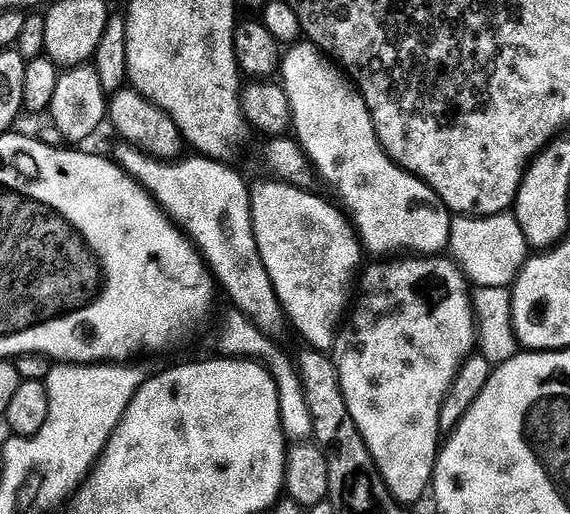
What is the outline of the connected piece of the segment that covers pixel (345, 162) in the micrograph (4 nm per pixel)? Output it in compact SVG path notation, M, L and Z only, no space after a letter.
M296 42L286 49L281 56L281 83L285 94L289 98L289 106L291 107L291 123L293 125L294 139L299 141L299 145L307 151L307 159L315 168L335 187L337 195L343 199L342 207L349 213L350 223L353 225L358 239L364 245L367 244L371 248L375 248L380 244L383 248L416 248L419 254L439 254L448 247L451 239L451 223L447 208L443 205L443 201L439 199L434 190L432 190L424 180L418 180L416 176L400 168L395 164L384 152L379 145L379 140L375 137L374 129L371 127L371 116L367 113L367 107L363 104L363 97L359 95L354 84L350 79L328 57L324 56L314 44L310 42Z

